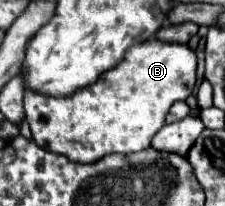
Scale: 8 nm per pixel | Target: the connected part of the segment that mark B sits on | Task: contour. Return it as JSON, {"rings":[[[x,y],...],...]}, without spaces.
{"rings":[[[150,38],[134,48],[126,50],[126,56],[110,70],[106,70],[94,84],[66,96],[54,98],[32,88],[24,92],[24,112],[32,130],[32,138],[38,146],[58,152],[72,162],[96,162],[98,158],[120,152],[130,154],[150,146],[154,134],[164,126],[164,118],[170,106],[178,100],[186,100],[196,86],[196,52],[188,44],[166,44],[158,38]]]}

